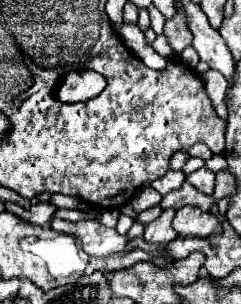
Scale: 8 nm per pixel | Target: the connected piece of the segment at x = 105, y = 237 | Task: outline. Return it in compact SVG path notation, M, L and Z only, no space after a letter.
M51 220L51 228L55 232L71 234L81 240L83 250L89 256L109 256L115 252L123 252L127 246L127 238L117 234L115 228L103 226L99 220L81 220L81 222L69 222L69 220Z

